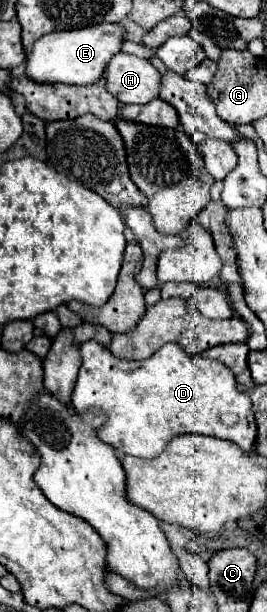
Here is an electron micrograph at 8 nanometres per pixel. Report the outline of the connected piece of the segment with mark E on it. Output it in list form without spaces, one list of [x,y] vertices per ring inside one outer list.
[[[99,23],[75,31],[55,31],[41,37],[27,57],[27,77],[37,83],[71,83],[91,85],[103,77],[103,71],[113,55],[121,51],[125,29],[119,23]]]

